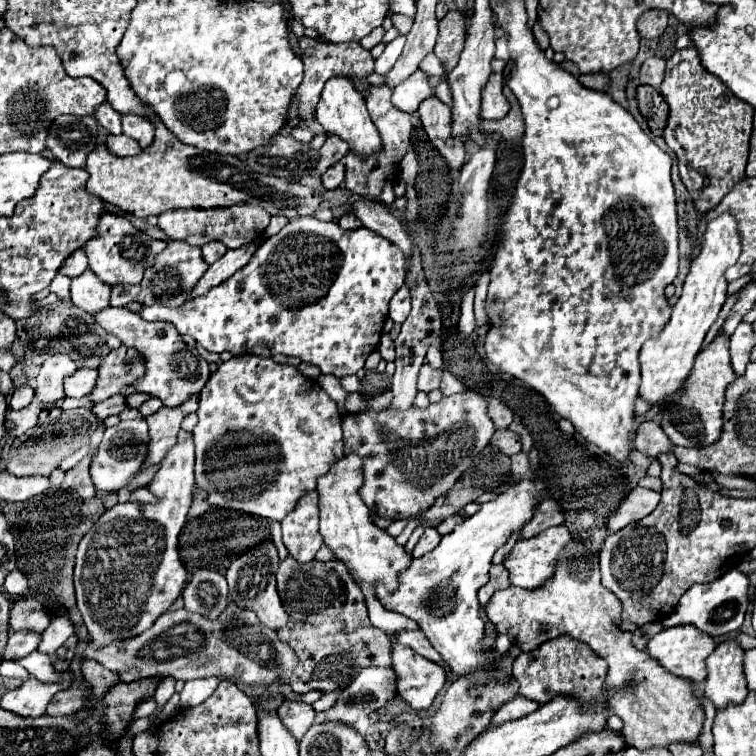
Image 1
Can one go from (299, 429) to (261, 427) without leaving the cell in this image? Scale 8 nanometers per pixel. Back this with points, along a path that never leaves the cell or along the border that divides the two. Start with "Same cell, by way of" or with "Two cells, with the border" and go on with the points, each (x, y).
Same cell, by way of (292, 435)

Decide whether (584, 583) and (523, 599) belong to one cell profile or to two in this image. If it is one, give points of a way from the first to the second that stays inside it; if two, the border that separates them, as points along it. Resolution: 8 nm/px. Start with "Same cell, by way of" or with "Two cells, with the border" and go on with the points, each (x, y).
Same cell, by way of (555, 597)

